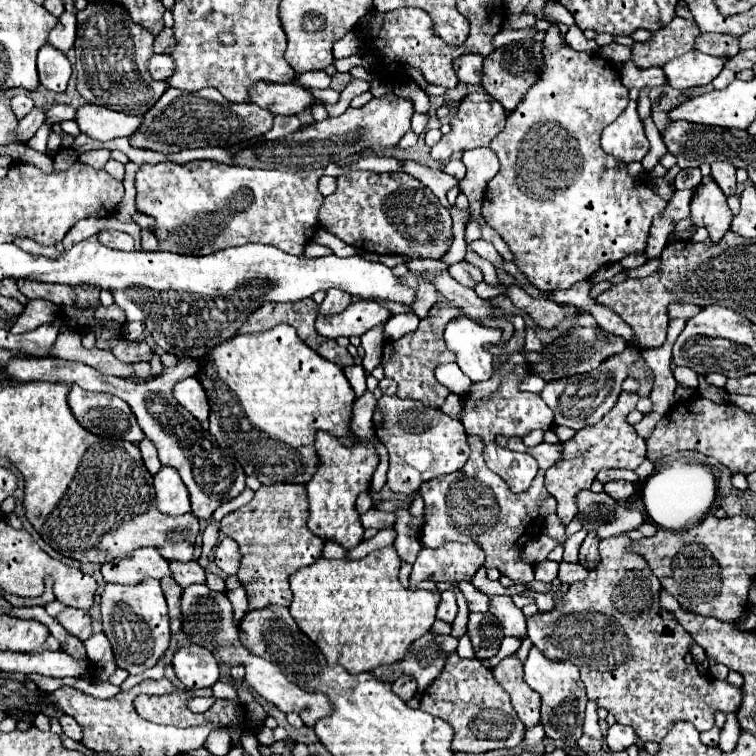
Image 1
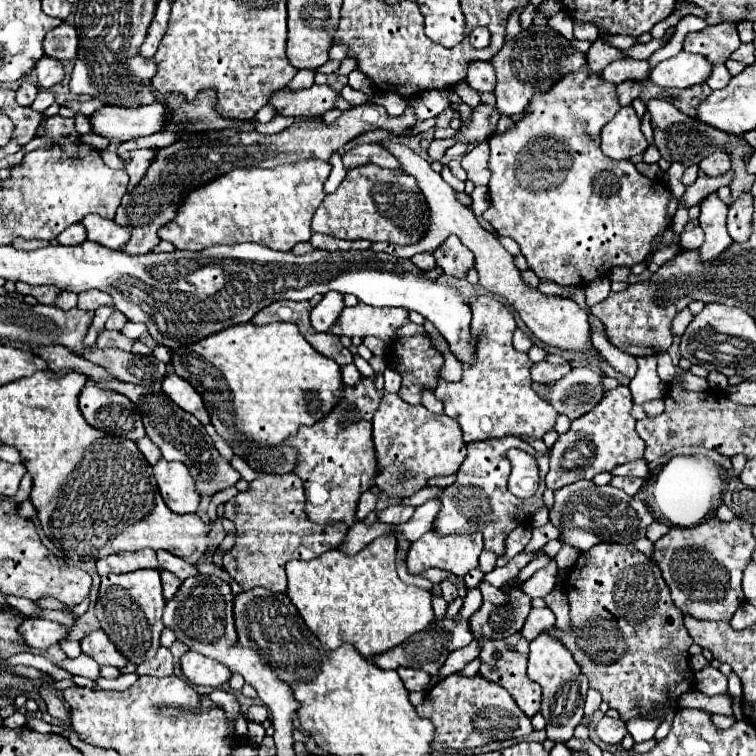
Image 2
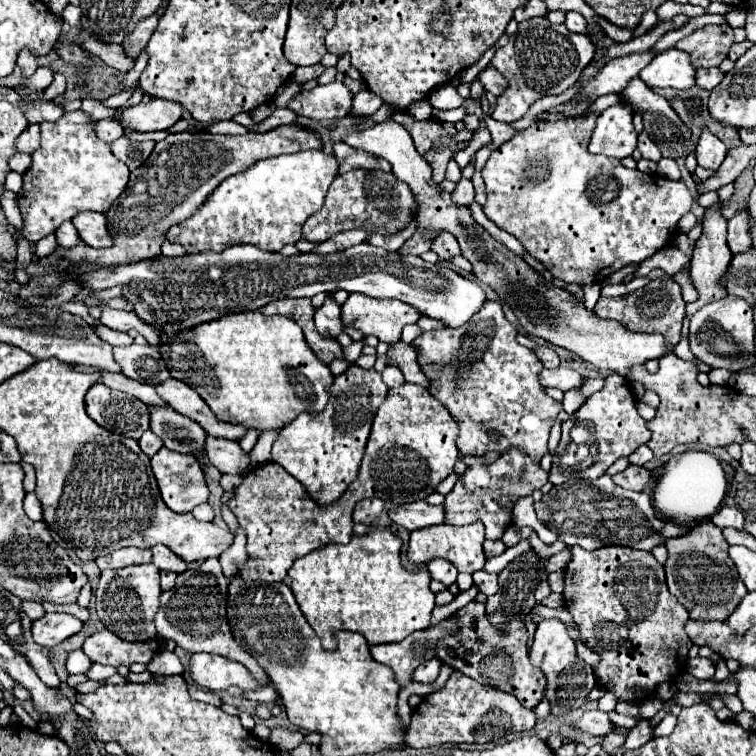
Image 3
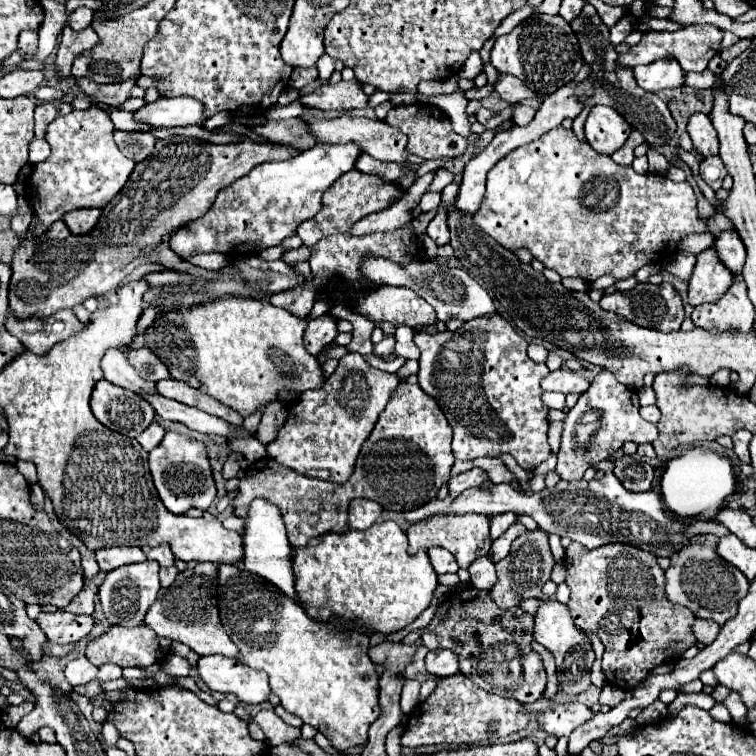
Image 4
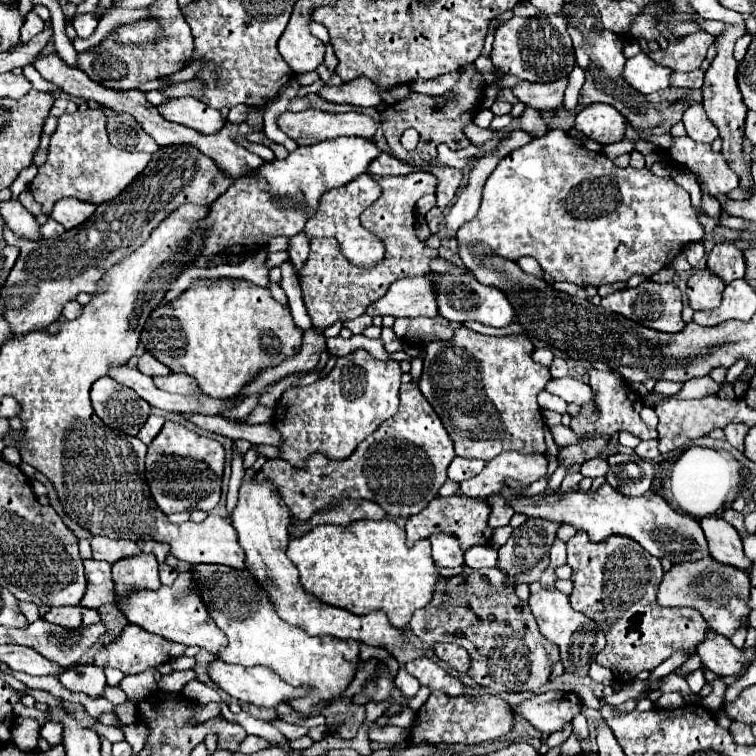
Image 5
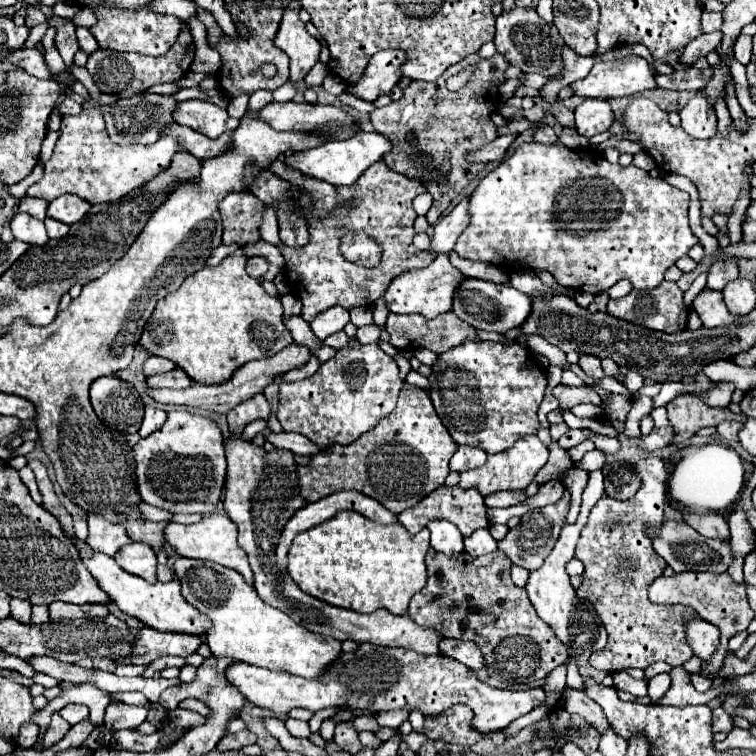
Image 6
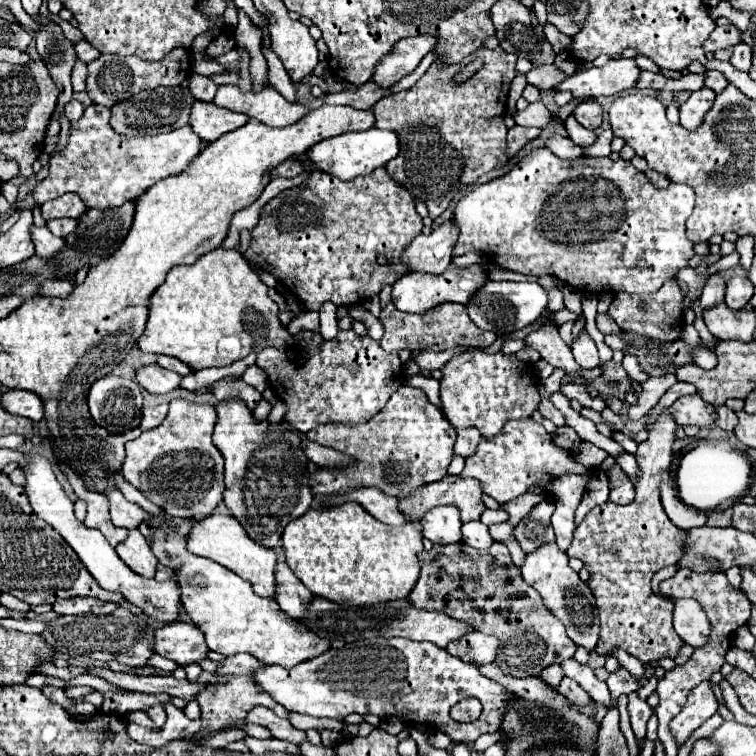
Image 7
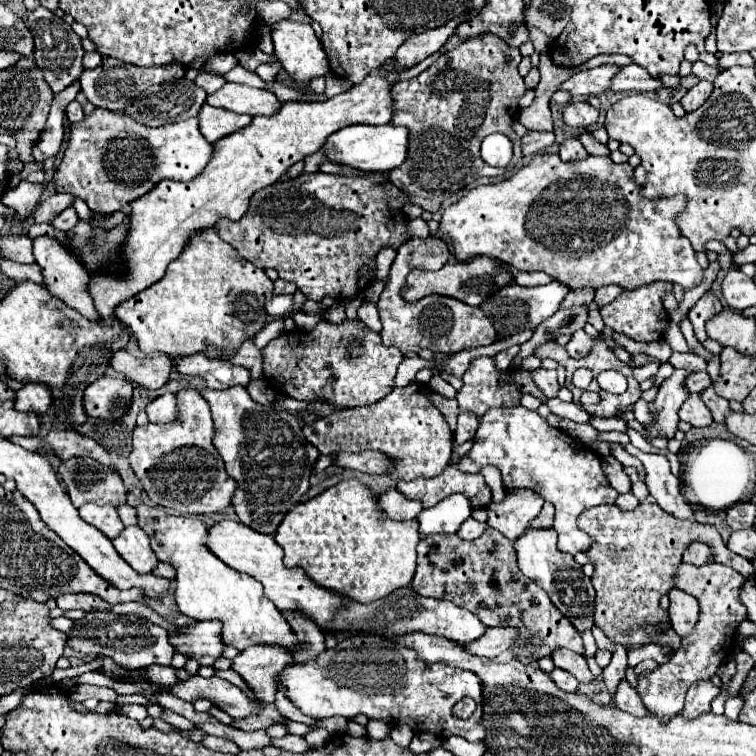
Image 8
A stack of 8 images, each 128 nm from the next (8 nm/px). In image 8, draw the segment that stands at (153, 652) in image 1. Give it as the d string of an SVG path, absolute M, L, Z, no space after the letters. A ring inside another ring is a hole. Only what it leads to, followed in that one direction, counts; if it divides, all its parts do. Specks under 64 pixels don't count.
M128 526L124 532L112 540L118 554L140 574L148 574L156 568L158 558L150 548L150 538L140 526Z

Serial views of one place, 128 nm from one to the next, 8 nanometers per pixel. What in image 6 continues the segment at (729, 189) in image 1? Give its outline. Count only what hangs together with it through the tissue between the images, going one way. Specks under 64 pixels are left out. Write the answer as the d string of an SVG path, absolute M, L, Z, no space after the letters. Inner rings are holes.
M696 94L682 110L682 130L692 138L712 138L716 134L716 114L704 94Z

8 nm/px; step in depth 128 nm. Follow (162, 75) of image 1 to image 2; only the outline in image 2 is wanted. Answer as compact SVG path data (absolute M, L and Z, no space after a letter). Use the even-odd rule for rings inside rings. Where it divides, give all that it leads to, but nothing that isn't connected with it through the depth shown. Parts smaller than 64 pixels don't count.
M134 56L134 58L128 58L126 66L128 66L128 70L130 70L134 76L138 76L138 78L142 78L142 80L150 80L150 76L156 74L156 62L154 62L154 58Z

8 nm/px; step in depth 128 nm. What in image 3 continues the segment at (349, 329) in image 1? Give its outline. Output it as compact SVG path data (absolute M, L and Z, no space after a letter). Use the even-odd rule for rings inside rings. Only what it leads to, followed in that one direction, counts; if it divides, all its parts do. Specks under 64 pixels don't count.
M350 294L342 304L342 324L354 326L364 336L374 334L380 342L394 344L406 324L416 324L420 312L400 300L376 300L362 294Z

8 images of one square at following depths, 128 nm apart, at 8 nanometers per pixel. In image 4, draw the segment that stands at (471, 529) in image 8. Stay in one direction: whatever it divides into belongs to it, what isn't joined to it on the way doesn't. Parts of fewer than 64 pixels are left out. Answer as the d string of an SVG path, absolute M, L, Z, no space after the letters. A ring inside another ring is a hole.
M482 556L480 560L472 562L468 572L470 572L470 584L478 590L492 590L492 586L496 584L494 562L488 556Z

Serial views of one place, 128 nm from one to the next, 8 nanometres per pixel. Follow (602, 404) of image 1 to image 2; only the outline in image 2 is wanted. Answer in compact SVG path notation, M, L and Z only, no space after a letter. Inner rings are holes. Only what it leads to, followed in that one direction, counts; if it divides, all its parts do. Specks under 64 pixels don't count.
M572 368L566 376L556 382L548 382L546 390L538 392L538 396L550 402L558 414L576 420L588 412L604 398L602 386L604 374L592 368Z

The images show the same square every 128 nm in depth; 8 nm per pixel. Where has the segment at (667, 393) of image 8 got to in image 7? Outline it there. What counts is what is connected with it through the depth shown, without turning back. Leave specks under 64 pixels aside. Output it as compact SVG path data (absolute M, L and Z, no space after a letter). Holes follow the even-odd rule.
M664 410L656 424L648 428L648 440L638 444L634 454L638 462L634 502L621 506L608 500L594 506L574 530L574 542L566 550L570 558L580 558L590 572L588 588L596 598L600 616L600 640L594 648L598 656L612 656L618 648L638 658L642 664L648 664L660 658L676 658L684 644L672 626L674 602L656 598L650 588L652 576L660 568L680 560L686 540L684 530L670 522L660 504L660 480L664 472L670 470L674 430L676 422L672 420L670 410Z

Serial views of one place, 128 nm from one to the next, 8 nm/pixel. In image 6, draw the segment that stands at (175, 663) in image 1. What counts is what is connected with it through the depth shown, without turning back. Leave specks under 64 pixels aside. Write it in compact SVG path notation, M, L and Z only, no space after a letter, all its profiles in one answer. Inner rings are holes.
M360 644L356 652L342 654L320 680L306 680L292 674L264 670L252 664L234 662L226 668L226 680L240 690L240 694L266 708L276 716L286 716L292 708L306 708L318 712L324 708L366 708L372 714L382 710L414 710L418 708L424 716L438 716L454 704L466 704L474 710L474 728L482 734L506 728L516 718L542 706L546 692L542 688L530 688L522 692L496 690L478 680L472 670L464 664L444 656L420 656L406 648L384 648L374 644Z

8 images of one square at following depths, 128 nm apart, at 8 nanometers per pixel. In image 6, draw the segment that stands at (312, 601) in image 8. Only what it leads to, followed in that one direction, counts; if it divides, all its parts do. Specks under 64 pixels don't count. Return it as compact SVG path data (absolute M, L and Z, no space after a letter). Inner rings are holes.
M208 514L198 524L192 524L192 526L170 522L164 528L164 538L170 542L170 546L176 550L178 556L198 558L198 560L210 560L210 562L228 566L228 568L240 572L244 576L244 580L248 580L248 584L254 584L254 574L250 570L248 556L238 546L238 530L236 530L236 524L226 514Z

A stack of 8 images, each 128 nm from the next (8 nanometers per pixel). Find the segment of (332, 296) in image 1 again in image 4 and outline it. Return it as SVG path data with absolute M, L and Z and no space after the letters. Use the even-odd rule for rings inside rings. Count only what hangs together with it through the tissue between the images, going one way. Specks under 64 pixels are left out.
M322 314L320 318L314 318L308 322L306 334L304 334L304 346L312 356L318 356L322 348L334 342L338 334L336 320L330 314Z

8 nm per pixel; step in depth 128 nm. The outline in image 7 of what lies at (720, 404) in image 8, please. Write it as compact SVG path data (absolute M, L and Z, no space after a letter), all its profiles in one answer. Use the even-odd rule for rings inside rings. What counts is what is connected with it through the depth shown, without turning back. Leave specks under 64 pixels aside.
M718 406L718 408L716 408L716 412L718 412L716 426L718 426L718 428L722 428L722 430L726 430L726 432L732 432L732 430L736 428L736 424L738 424L736 414L734 414L730 408L726 408L726 406Z

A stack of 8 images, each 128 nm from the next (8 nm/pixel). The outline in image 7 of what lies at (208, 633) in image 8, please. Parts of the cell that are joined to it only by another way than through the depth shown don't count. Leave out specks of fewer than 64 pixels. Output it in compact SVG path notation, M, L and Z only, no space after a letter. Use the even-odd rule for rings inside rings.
M174 622L156 630L152 652L176 664L192 664L206 658L208 646L200 628L186 622Z

